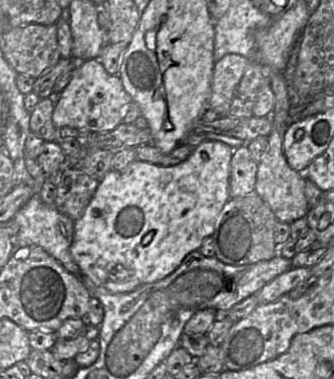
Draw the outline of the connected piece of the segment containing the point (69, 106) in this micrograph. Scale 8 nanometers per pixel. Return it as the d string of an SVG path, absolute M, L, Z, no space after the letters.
M96 59L85 60L73 73L66 88L59 93L52 120L56 128L68 126L77 130L105 133L118 127L126 113L126 106L132 102L118 76L109 74Z

